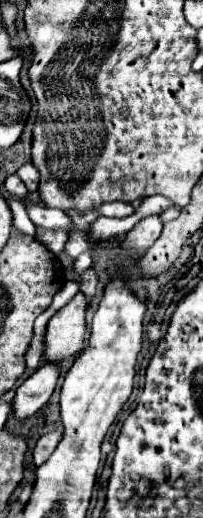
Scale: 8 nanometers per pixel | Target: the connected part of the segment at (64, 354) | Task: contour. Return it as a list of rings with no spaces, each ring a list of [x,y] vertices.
[[[76,293],[74,299],[48,321],[42,353],[44,363],[60,363],[64,359],[76,357],[82,351],[86,333],[86,309],[88,303],[84,301],[84,295]]]

